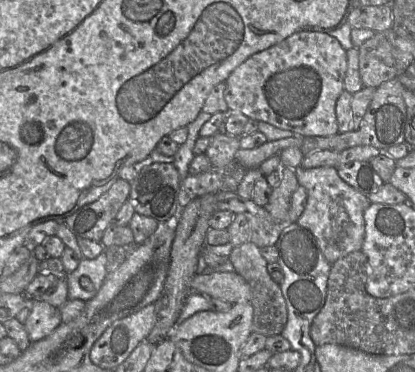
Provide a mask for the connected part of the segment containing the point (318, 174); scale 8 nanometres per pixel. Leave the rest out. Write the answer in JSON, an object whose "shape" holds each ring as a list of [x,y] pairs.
{"shape":[[[300,166],[295,169],[295,174],[298,184],[304,187],[307,193],[305,209],[297,223],[314,235],[325,259],[330,264],[333,264],[338,259],[352,252],[361,251],[365,237],[364,212],[371,204],[368,197],[343,181],[338,175],[336,167],[305,169]]]}

